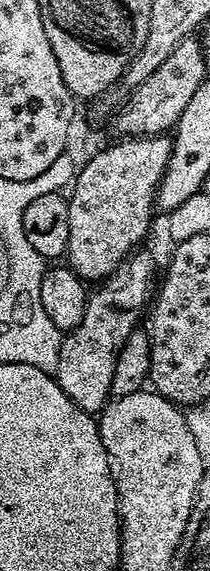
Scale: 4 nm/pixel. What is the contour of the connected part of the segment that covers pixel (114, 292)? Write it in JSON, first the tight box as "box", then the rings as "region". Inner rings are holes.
{"box":[55,249,155,413],"region":[[[144,249],[136,250],[123,260],[118,269],[105,280],[102,280],[99,287],[90,292],[87,296],[85,305],[85,317],[81,317],[81,325],[77,325],[73,330],[66,332],[61,345],[61,357],[57,357],[57,369],[55,370],[55,380],[61,385],[61,389],[81,409],[92,413],[102,412],[112,398],[111,386],[113,385],[113,365],[115,356],[119,354],[119,346],[123,344],[124,339],[136,330],[135,323],[144,318],[145,308],[153,295],[153,283],[151,287],[151,278],[155,275],[155,263],[151,260],[151,255]]]}

